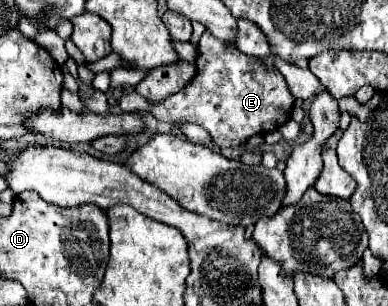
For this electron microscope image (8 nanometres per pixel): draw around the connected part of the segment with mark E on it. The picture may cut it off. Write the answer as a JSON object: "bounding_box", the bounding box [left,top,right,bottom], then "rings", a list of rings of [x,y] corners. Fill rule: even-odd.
{"bounding_box":[133,31,295,147],"rings":[[[205,31],[199,39],[197,73],[180,91],[165,101],[151,105],[139,93],[133,93],[133,111],[145,109],[159,121],[181,121],[205,127],[217,147],[237,147],[251,135],[265,135],[291,119],[295,97],[285,77],[277,69],[267,69],[261,59],[247,57],[233,43],[219,41]]]}

